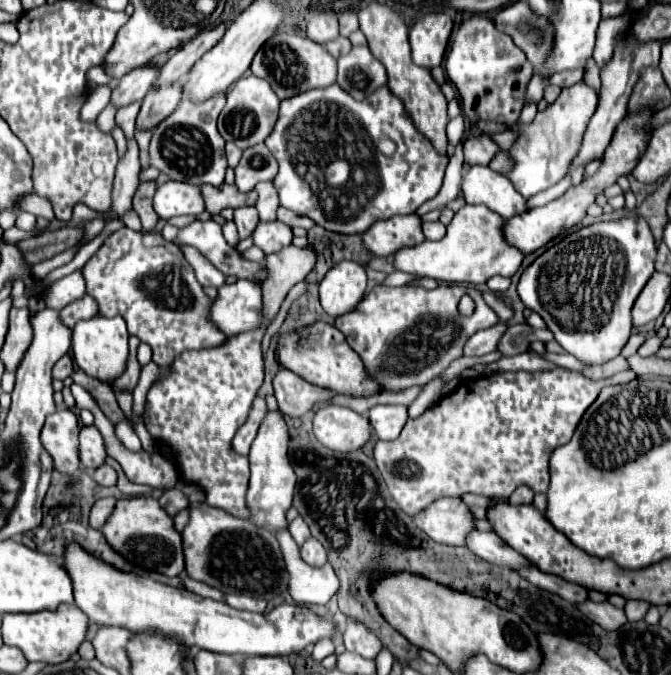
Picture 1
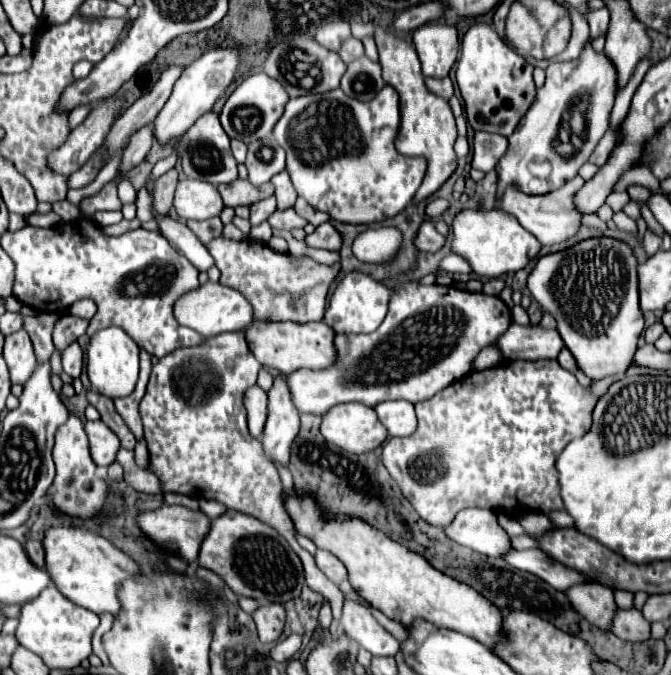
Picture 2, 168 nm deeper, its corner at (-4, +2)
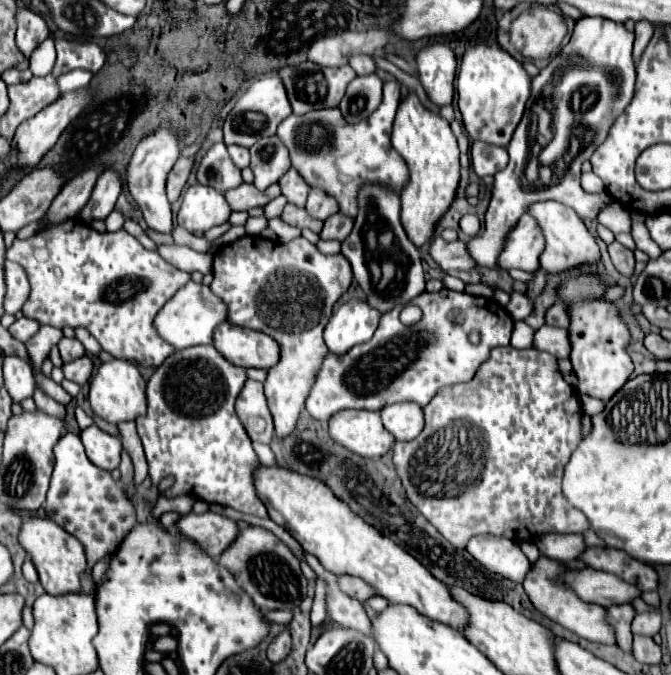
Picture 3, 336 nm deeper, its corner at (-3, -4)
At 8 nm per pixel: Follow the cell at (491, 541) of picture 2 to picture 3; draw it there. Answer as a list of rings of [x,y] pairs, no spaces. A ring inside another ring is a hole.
[[[476,535],[466,543],[466,549],[478,563],[484,563],[488,571],[504,575],[506,579],[522,583],[526,573],[530,571],[528,557],[512,539],[496,535]]]

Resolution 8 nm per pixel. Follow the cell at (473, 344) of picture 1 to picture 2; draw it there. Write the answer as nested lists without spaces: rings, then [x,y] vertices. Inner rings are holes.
[[[517,325],[511,327],[495,343],[505,359],[555,359],[563,349],[561,335],[555,329],[541,325]]]

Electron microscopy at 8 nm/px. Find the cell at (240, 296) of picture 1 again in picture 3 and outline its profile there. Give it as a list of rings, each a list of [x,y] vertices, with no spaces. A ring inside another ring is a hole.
[[[188,281],[156,315],[156,331],[162,339],[168,339],[176,349],[186,349],[194,345],[206,345],[214,341],[214,331],[220,323],[228,321],[228,305],[212,293],[208,285]]]

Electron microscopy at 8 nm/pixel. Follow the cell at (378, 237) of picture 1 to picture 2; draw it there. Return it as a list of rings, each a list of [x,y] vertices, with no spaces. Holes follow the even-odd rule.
[[[423,221],[423,225],[419,227],[415,245],[421,251],[435,253],[435,251],[439,251],[445,245],[445,237],[441,233],[437,233],[437,229],[435,229],[435,225],[431,221]]]

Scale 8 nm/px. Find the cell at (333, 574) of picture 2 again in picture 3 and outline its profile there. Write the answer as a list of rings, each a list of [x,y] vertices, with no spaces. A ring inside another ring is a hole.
[[[338,575],[338,587],[340,587],[340,591],[344,591],[360,601],[376,595],[376,589],[372,589],[372,585],[364,583],[362,579],[352,577],[352,575]]]

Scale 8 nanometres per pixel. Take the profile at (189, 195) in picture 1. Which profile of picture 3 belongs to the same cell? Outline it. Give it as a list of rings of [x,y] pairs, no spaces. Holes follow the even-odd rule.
[[[192,185],[182,195],[178,211],[178,225],[190,233],[204,233],[216,225],[222,225],[230,217],[230,207],[222,193],[216,193],[204,185]]]

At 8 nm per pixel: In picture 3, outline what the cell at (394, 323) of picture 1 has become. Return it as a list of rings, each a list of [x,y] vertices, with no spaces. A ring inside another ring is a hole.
[[[442,289],[442,291],[436,291],[436,293],[424,291],[416,299],[412,299],[410,303],[418,305],[422,309],[422,319],[418,323],[410,325],[410,329],[406,325],[402,325],[402,321],[398,319],[402,307],[394,307],[388,313],[382,315],[378,331],[374,333],[374,337],[370,341],[354,345],[344,355],[328,353],[324,357],[324,363],[318,369],[314,385],[312,385],[310,395],[306,399],[306,411],[314,419],[328,421],[334,413],[338,413],[342,409],[380,411],[386,405],[402,403],[402,401],[414,401],[420,407],[424,407],[424,405],[430,403],[430,399],[442,387],[450,387],[450,385],[456,385],[456,383],[470,381],[472,375],[476,373],[476,369],[488,359],[492,347],[510,345],[514,319],[510,317],[508,311],[506,311],[506,317],[504,317],[504,309],[494,299]],[[472,331],[476,331],[480,335],[480,343],[476,343],[476,345],[470,341]]]

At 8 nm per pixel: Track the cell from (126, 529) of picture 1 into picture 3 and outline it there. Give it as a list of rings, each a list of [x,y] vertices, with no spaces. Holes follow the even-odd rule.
[[[206,511],[202,515],[188,513],[176,521],[174,529],[212,557],[218,557],[232,543],[232,537],[236,537],[238,531],[232,519],[214,511]]]

